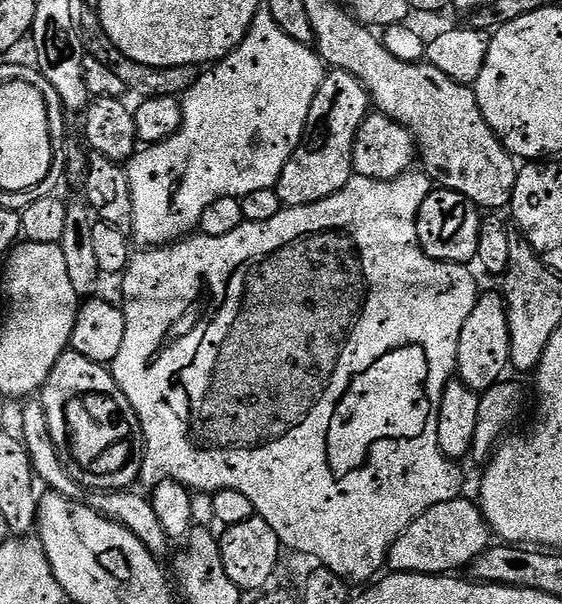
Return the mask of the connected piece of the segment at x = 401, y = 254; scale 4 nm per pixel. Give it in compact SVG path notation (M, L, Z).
M411 171L411 172L408 172L408 173L402 173L402 174L400 174L400 175L399 175L399 177L394 177L394 178L393 178L393 179L392 179L392 180L390 180L390 181L377 181L377 180L376 180L376 179L368 179L368 178L367 178L367 177L360 177L360 176L357 176L357 175L355 175L355 176L353 176L353 177L351 177L351 178L350 178L350 181L349 181L349 183L347 183L347 185L345 185L345 186L344 186L344 187L343 187L343 188L342 188L342 189L341 189L341 190L340 190L340 191L336 191L336 192L335 192L335 193L333 193L333 194L332 194L332 195L328 195L328 199L320 199L320 200L319 200L319 201L317 201L317 202L316 202L316 203L312 203L312 204L311 204L311 205L295 205L295 206L293 206L293 207L284 207L284 208L283 208L283 209L282 209L282 210L281 210L281 211L280 211L280 215L275 215L275 216L274 216L274 218L272 218L272 219L268 219L268 223L252 223L252 222L251 222L251 221L243 221L243 223L242 223L242 225L241 225L241 226L240 226L240 227L236 227L236 231L232 231L232 235L220 235L220 236L219 236L219 237L203 237L203 236L201 236L201 235L190 235L190 236L187 236L187 237L186 237L186 238L185 238L185 239L183 239L183 240L180 240L180 241L176 241L176 242L173 242L173 243L171 243L171 244L168 244L168 245L164 245L164 246L161 246L161 247L146 247L146 248L143 248L143 249L142 249L142 250L141 250L141 251L138 251L138 252L142 252L142 253L138 253L138 252L135 252L135 253L134 253L134 254L133 254L133 256L131 256L131 259L130 259L130 265L129 265L129 266L128 266L128 267L127 267L127 268L126 268L126 271L125 271L125 273L123 273L123 274L121 274L121 277L120 277L120 281L122 281L122 301L121 301L121 300L120 300L120 308L121 308L121 311L122 311L122 314L123 314L123 315L124 315L124 319L125 319L125 320L126 320L126 334L125 334L125 335L124 335L124 347L123 347L123 348L122 348L122 350L121 350L121 351L120 351L120 355L116 355L116 359L115 359L115 360L114 360L114 361L113 361L113 362L112 362L112 372L113 372L113 374L114 374L114 378L115 378L115 379L116 379L116 383L117 383L117 384L118 384L118 386L119 386L119 387L120 387L120 391L124 391L124 395L128 395L128 403L132 403L132 404L133 404L133 405L134 405L134 410L135 410L135 411L136 411L136 415L137 415L137 416L138 416L138 418L139 418L139 419L140 419L140 423L141 423L141 424L142 424L142 434L143 434L143 435L145 435L145 436L146 436L146 454L144 454L144 455L143 455L143 456L142 456L142 475L141 475L141 478L140 478L140 481L141 481L141 484L143 484L143 483L144 483L144 484L146 484L146 485L147 485L147 487L153 487L153 486L156 486L156 485L158 485L158 484L160 484L160 483L161 483L161 482L162 482L162 481L164 481L164 480L167 480L167 479L169 479L169 480L171 480L171 481L179 481L179 482L180 482L180 484L181 484L181 485L184 485L184 486L186 486L186 488L187 488L187 489L189 489L189 490L191 490L191 491L195 491L195 490L198 490L198 491L200 491L200 492L206 492L206 493L211 493L211 494L215 494L215 493L219 493L219 492L220 492L220 491L221 491L221 490L222 490L222 489L231 489L231 490L232 490L232 491L240 491L240 495L245 495L245 496L246 496L246 498L247 498L247 499L249 499L249 500L250 500L250 501L251 501L251 502L252 502L252 507L253 507L253 508L254 508L254 511L255 511L255 514L257 514L257 516L260 516L260 517L262 517L262 518L264 518L264 519L265 519L265 521L266 521L266 522L267 522L267 523L268 523L268 527L272 527L272 531L276 531L276 535L277 535L277 536L278 536L278 538L279 538L279 539L280 539L280 540L281 540L281 541L282 541L282 543L283 543L283 546L285 546L285 548L286 548L286 549L287 549L287 550L290 550L290 549L295 549L295 551L296 551L296 552L298 552L298 553L303 553L303 555L304 555L304 556L306 556L306 557L315 557L315 559L316 559L316 560L318 560L318 561L315 561L315 562L317 562L317 564L318 564L318 565L319 565L319 566L322 566L322 567L325 567L325 568L328 568L328 569L331 569L331 570L332 570L332 572L334 572L334 573L335 573L335 574L336 574L336 575L340 575L340 576L341 576L341 577L342 577L342 578L343 578L343 579L345 579L345 580L346 580L346 582L348 582L348 583L355 583L355 582L354 582L354 581L366 581L366 582L362 582L362 583L370 583L370 582L373 582L373 581L374 581L374 580L375 580L375 578L377 578L377 577L378 577L378 576L379 576L379 574L381 574L381 573L382 573L382 572L383 572L383 570L382 570L382 571L381 571L381 569L384 569L384 566L385 566L385 565L386 565L386 557L387 557L387 555L388 555L388 554L389 554L389 553L390 553L390 548L391 548L391 547L392 547L392 543L396 543L396 539L400 539L400 535L401 535L401 534L402 534L402 532L403 532L403 531L405 531L405 530L406 530L406 528L408 528L408 526L409 526L409 525L411 525L411 523L412 523L412 522L414 522L414 521L415 521L415 520L416 520L416 519L420 519L420 515L424 515L424 511L428 511L428 507L436 507L436 503L448 503L448 502L449 502L449 501L455 501L455 500L456 500L456 499L457 499L457 497L461 497L461 496L463 496L463 493L464 493L464 490L462 490L462 473L461 473L461 471L460 471L460 470L458 470L458 469L457 469L457 467L456 467L456 466L454 466L454 465L457 465L457 464L455 464L455 462L454 462L454 461L453 461L453 460L451 460L451 458L449 458L449 457L445 457L445 455L444 455L444 454L443 454L443 453L442 453L442 452L441 452L441 451L440 451L440 435L439 435L439 434L438 434L438 432L439 432L439 431L440 431L440 399L444 399L444 387L445 387L445 386L446 386L446 385L447 385L447 384L448 384L448 383L449 383L449 381L451 381L451 379L452 379L452 378L453 378L453 377L454 377L454 376L455 376L455 373L456 373L456 370L457 370L457 367L458 367L458 344L459 344L459 343L460 343L460 331L464 331L464 322L466 322L466 321L467 321L467 319L468 319L468 315L472 315L472 307L476 307L476 303L477 303L477 302L478 302L478 299L479 299L479 296L480 296L480 288L479 288L479 289L478 289L478 285L477 285L477 283L476 283L476 282L474 282L474 277L473 277L473 275L472 275L472 274L470 274L470 273L469 273L469 271L468 271L468 270L469 270L469 268L467 268L467 266L466 266L466 265L453 265L453 264L452 264L452 263L448 263L448 262L447 262L447 261L437 261L437 260L436 260L436 259L432 259L432 258L431 258L431 257L429 257L429 256L428 256L428 254L427 254L427 253L426 253L426 252L425 252L425 251L423 251L423 250L422 250L422 248L421 248L421 247L420 247L420 243L419 243L419 242L418 242L418 212L419 212L419 211L420 211L420 207L421 207L421 206L422 206L422 204L423 204L423 203L424 203L424 199L428 199L428 195L429 195L429 194L430 194L430 190L431 190L431 188L432 188L432 182L431 182L431 180L430 180L430 178L429 178L429 176L427 176L427 174L426 174L426 173L425 173L425 172L422 172L422 171L419 171L419 173L417 173L417 171Z

